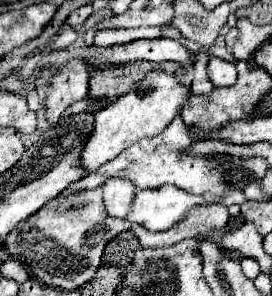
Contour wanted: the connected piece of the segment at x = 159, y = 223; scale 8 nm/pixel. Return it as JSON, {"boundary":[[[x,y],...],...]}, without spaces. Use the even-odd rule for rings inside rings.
{"boundary":[[[164,185],[164,187],[156,187],[156,189],[140,189],[136,199],[134,199],[134,207],[130,211],[130,215],[126,217],[128,221],[132,223],[138,223],[150,231],[166,231],[166,229],[172,229],[176,223],[180,223],[192,207],[198,207],[198,205],[214,205],[214,203],[220,203],[224,207],[230,207],[232,203],[238,203],[242,205],[246,199],[244,199],[244,193],[242,191],[230,191],[230,193],[224,193],[224,195],[212,195],[212,193],[204,193],[204,195],[192,195],[188,191],[182,191],[174,185]]]}

